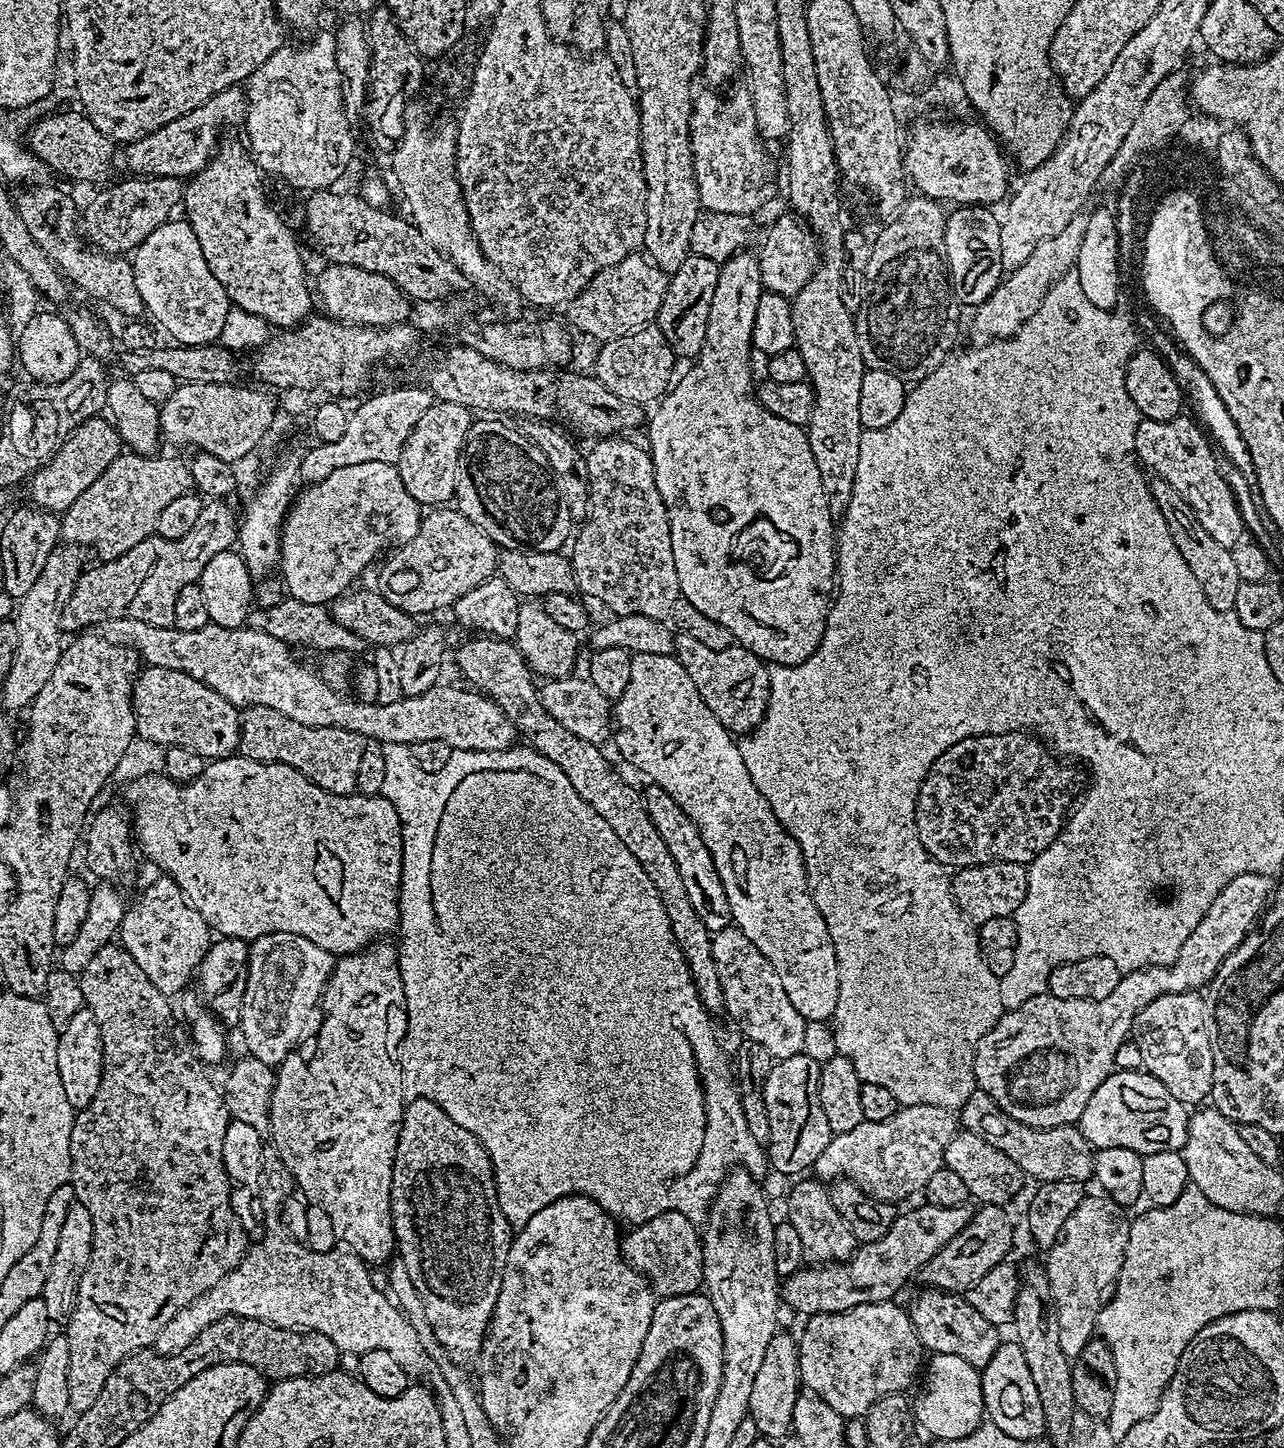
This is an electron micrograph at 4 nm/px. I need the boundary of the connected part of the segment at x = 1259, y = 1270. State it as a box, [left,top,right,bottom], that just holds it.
[1095,1186,1268,1414]

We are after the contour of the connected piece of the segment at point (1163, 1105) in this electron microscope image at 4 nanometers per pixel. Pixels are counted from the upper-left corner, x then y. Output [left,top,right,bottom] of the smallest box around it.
[1078,1069,1190,1154]

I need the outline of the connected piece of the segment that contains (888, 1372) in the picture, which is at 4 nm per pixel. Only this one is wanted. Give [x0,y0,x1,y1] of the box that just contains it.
[798,1299,910,1418]

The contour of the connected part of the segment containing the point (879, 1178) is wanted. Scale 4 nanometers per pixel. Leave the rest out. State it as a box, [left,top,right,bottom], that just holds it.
[812,1103,938,1204]

